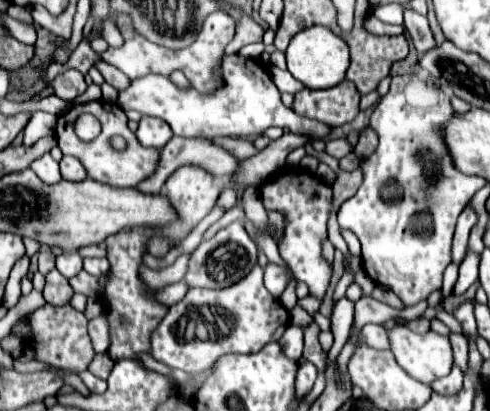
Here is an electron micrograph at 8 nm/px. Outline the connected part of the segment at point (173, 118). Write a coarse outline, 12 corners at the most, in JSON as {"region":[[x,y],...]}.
{"region":[[227,56],[227,84],[203,94],[147,74],[123,110],[173,134],[253,138],[271,126],[319,140],[327,124],[291,112],[269,70]]}

